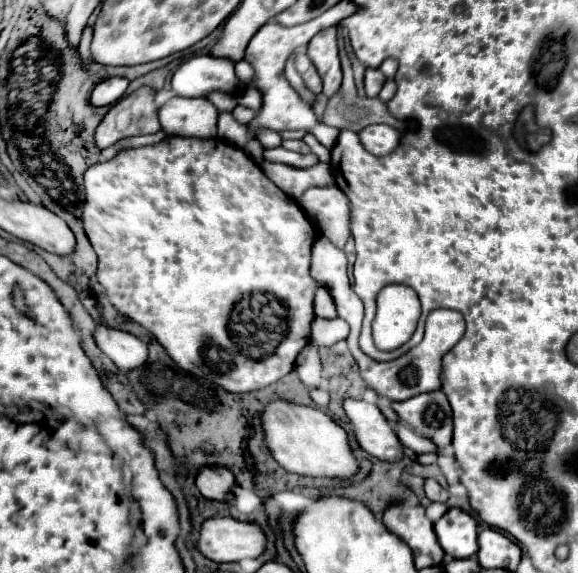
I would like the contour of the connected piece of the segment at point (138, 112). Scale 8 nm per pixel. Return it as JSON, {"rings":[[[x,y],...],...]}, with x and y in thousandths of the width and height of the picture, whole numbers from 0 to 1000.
{"rings":[[[242,154],[201,178],[166,223],[166,255],[180,262],[211,241],[273,230],[277,213],[266,168],[263,154]]]}

